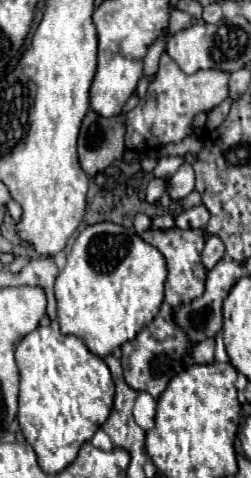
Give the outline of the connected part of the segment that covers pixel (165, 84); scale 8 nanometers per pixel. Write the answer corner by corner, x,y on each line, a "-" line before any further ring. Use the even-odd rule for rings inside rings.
163,53
159,61
159,71
155,73
155,79
149,81
147,95
135,109
125,115
125,147
137,153
149,153
151,149
157,149
161,145
183,141
187,135
193,133
191,125
197,113
209,113
223,99
227,99
227,83
229,73
223,71
197,71
193,75
185,75
177,67
177,63
167,53

